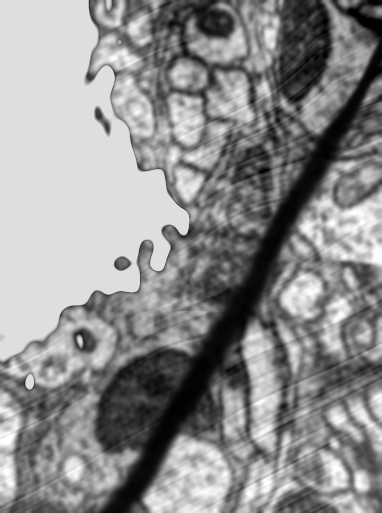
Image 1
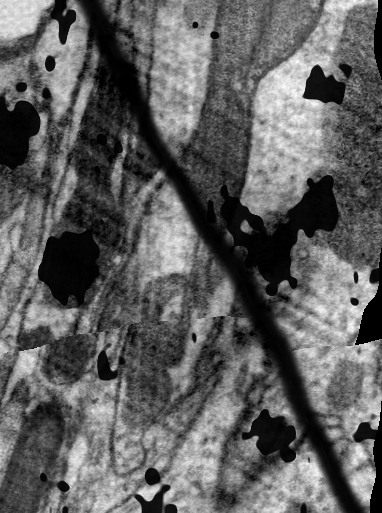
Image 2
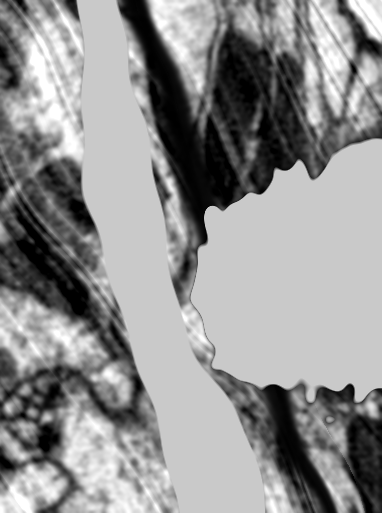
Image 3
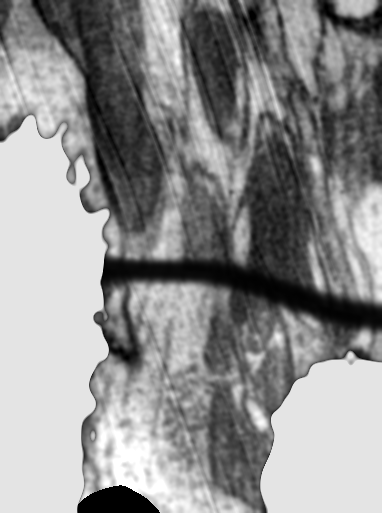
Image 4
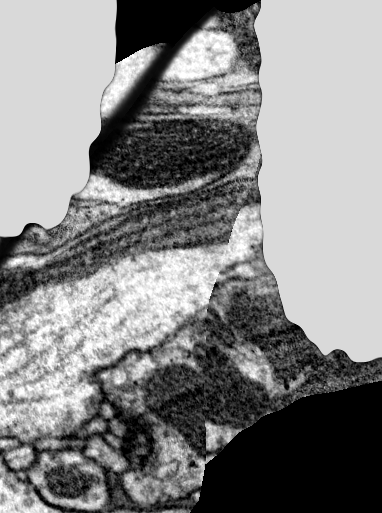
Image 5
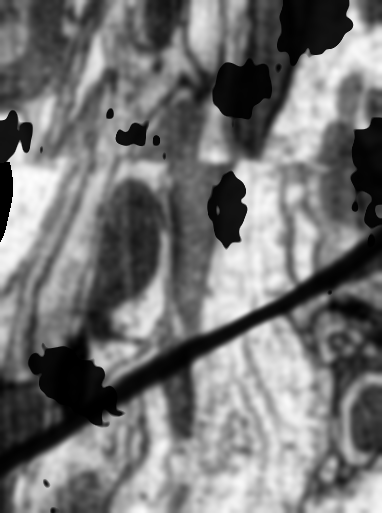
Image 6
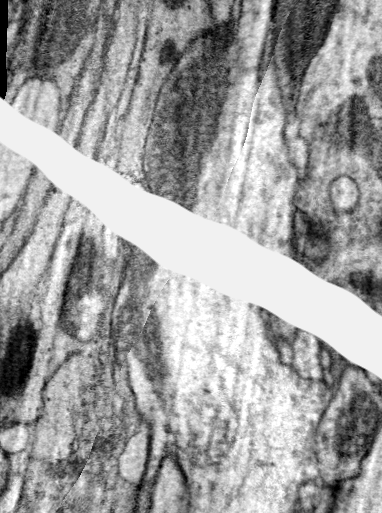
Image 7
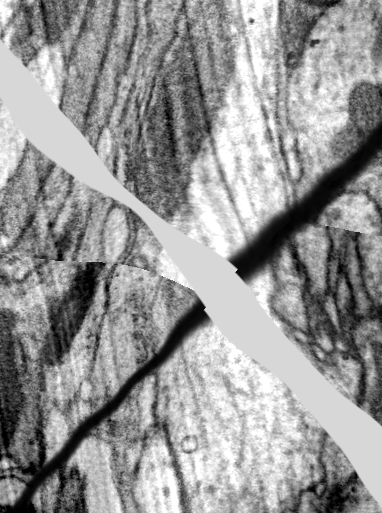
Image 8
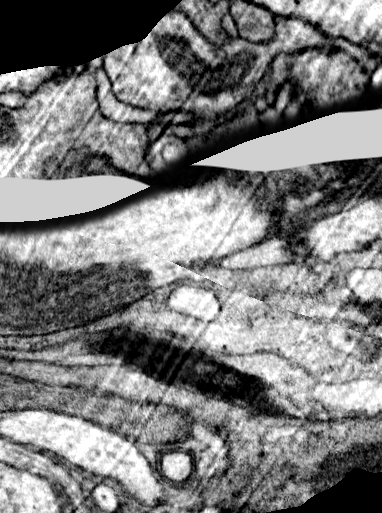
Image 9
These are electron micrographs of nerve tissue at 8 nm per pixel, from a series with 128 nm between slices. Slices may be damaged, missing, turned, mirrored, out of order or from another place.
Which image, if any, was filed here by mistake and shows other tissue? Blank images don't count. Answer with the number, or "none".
1

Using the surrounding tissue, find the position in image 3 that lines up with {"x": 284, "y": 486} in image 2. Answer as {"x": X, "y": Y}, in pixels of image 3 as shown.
{"x": 125, "y": 478}

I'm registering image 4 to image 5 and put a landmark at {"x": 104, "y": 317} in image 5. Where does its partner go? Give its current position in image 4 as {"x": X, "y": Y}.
{"x": 160, "y": 306}

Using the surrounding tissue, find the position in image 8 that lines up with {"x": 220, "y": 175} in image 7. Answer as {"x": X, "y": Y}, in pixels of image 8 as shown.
{"x": 219, "y": 190}

